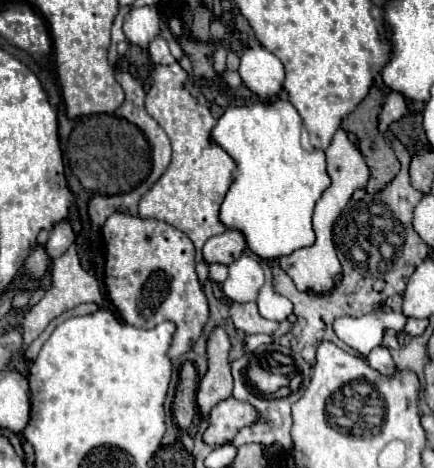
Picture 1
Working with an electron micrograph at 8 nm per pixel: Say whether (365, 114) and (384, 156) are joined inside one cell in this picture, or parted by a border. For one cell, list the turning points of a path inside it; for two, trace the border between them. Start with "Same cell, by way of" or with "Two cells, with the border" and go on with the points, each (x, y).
Same cell, by way of (373, 135)

